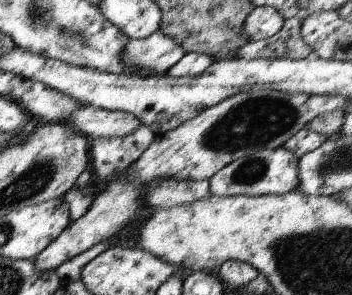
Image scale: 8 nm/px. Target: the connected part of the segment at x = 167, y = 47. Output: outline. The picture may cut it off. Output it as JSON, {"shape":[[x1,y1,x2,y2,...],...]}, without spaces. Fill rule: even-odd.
{"shape":[[158,30,147,38,130,39,123,48,121,60,127,66,137,66,141,70,145,68,153,72,153,75,163,75,185,55,185,50,172,37]]}

